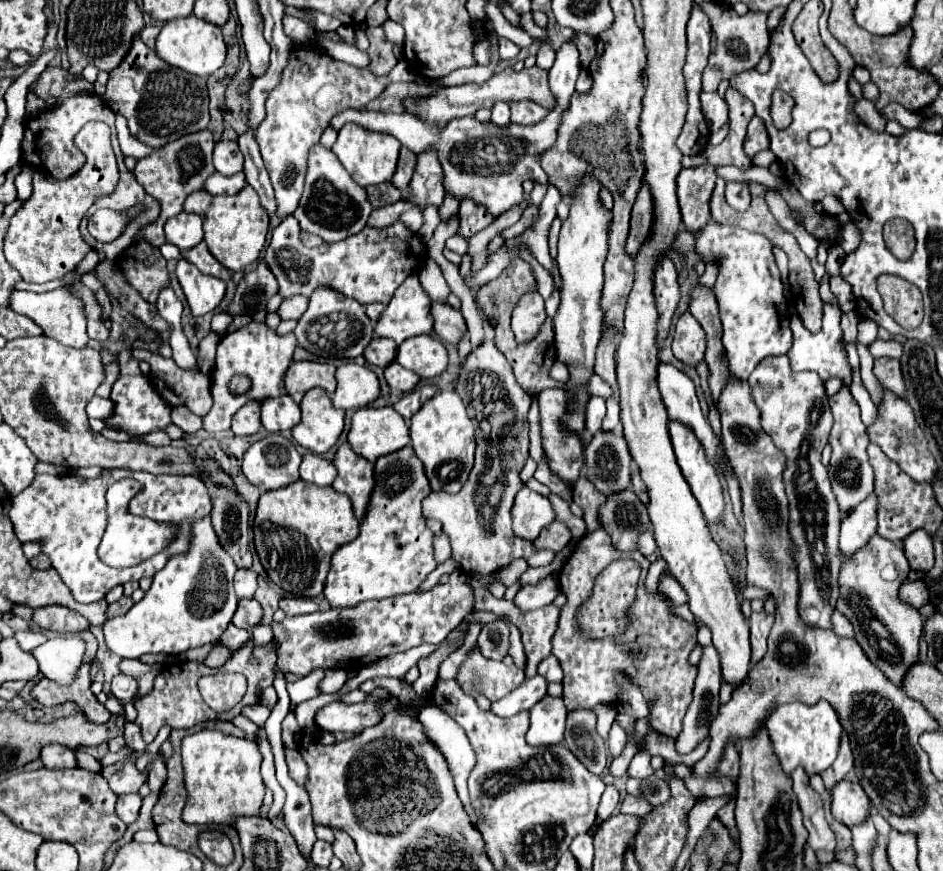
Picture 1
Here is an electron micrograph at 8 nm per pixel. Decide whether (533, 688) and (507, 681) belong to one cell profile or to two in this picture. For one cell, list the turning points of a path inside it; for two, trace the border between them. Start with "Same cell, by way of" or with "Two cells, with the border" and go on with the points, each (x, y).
Two cells, with the border (491, 702), (503, 699), (508, 693), (517, 689), (522, 683), (525, 683), (525, 680)

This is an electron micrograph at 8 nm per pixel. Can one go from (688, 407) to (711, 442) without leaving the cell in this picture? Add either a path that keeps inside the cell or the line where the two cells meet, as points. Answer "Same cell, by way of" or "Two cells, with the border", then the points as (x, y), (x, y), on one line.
Same cell, by way of (695, 419)

